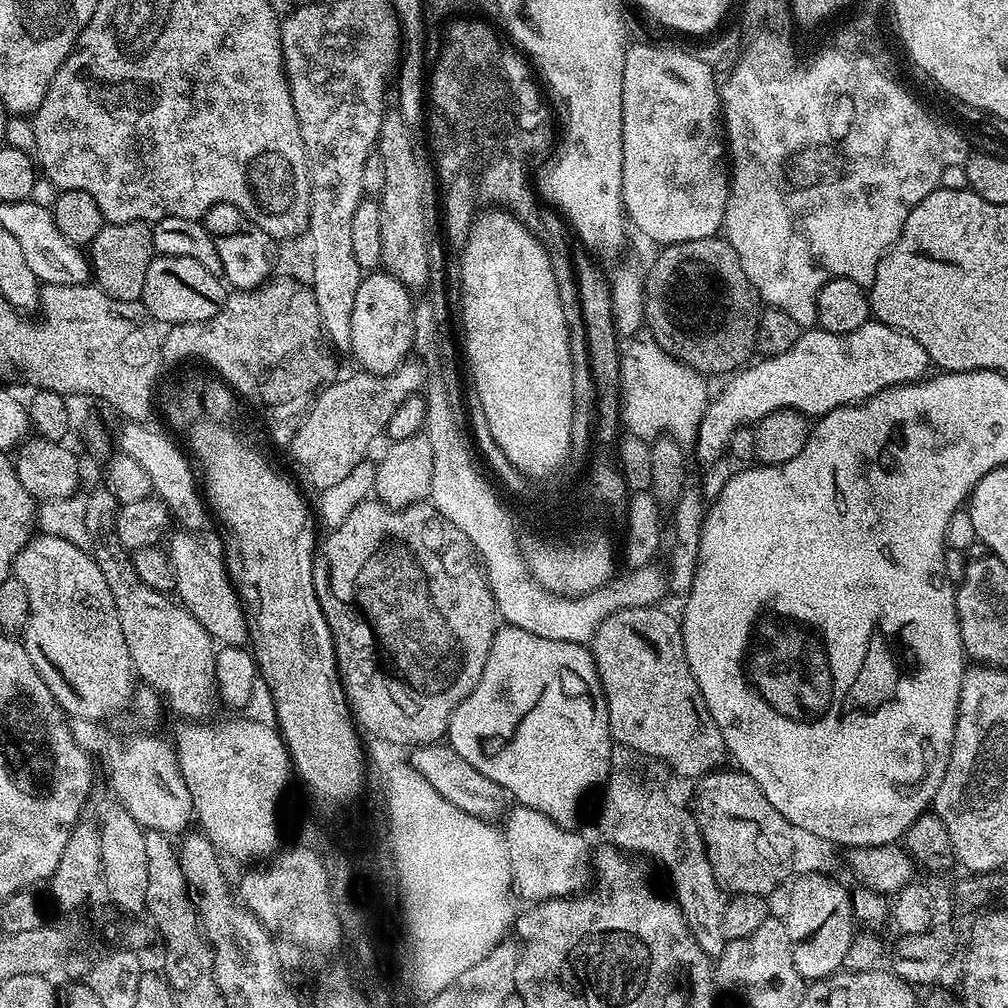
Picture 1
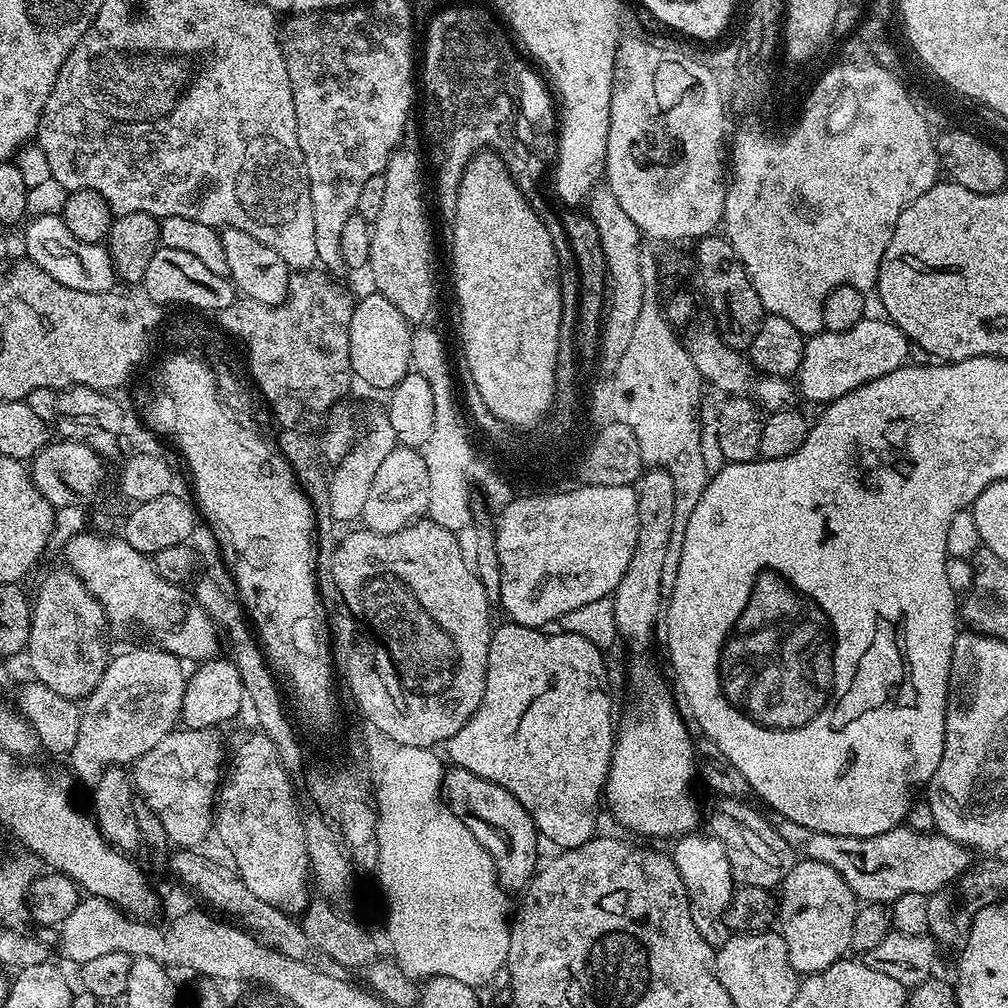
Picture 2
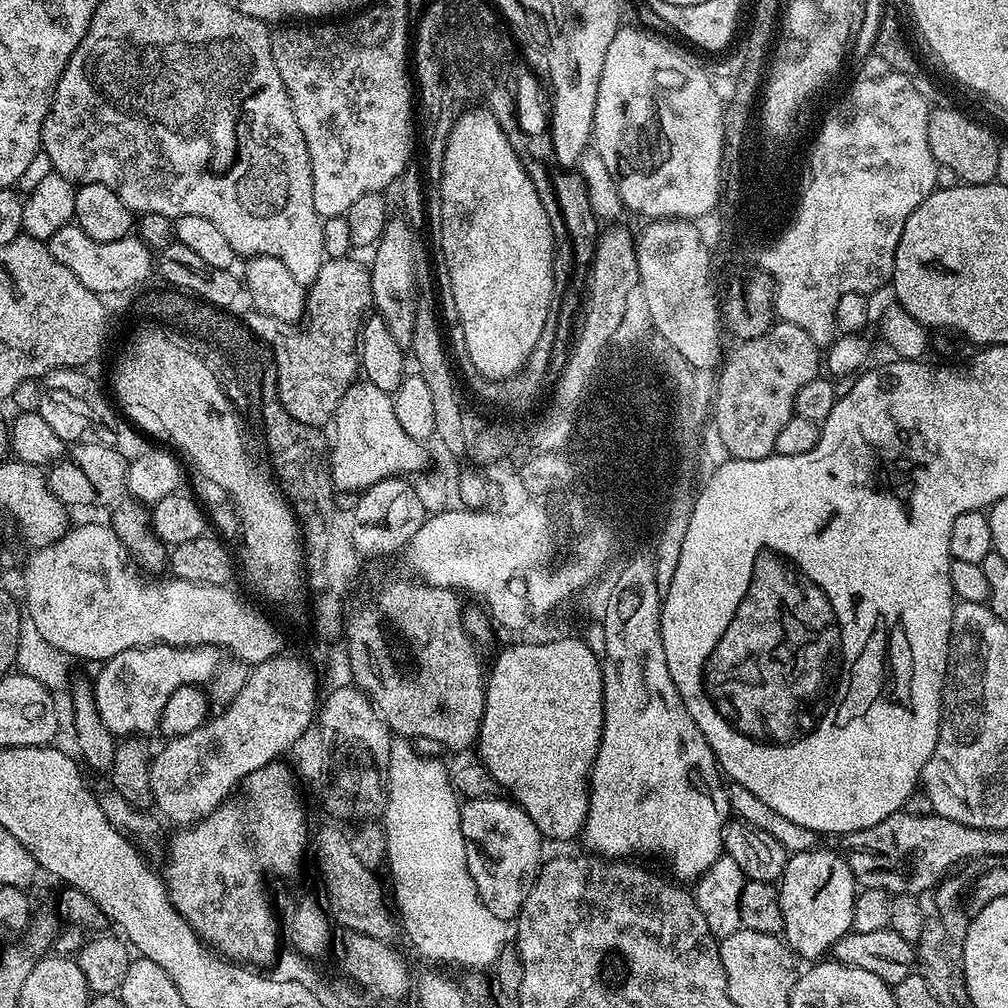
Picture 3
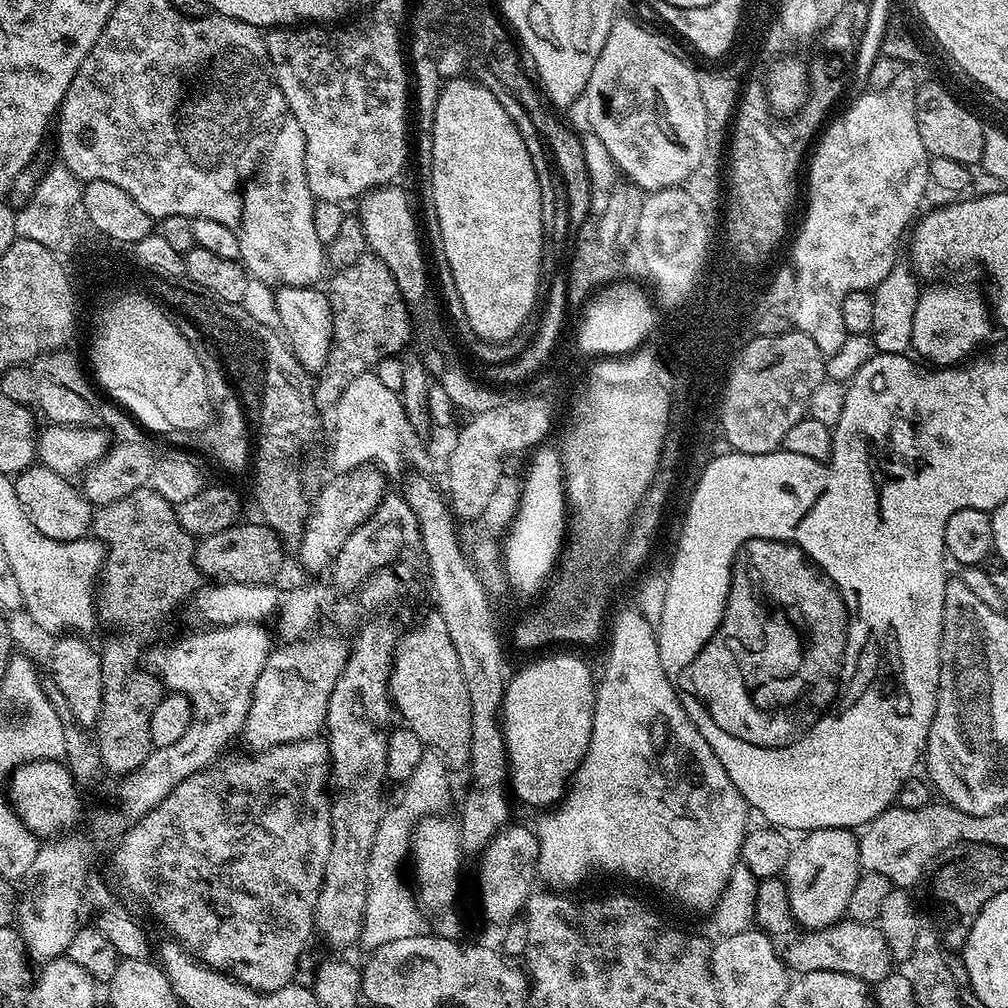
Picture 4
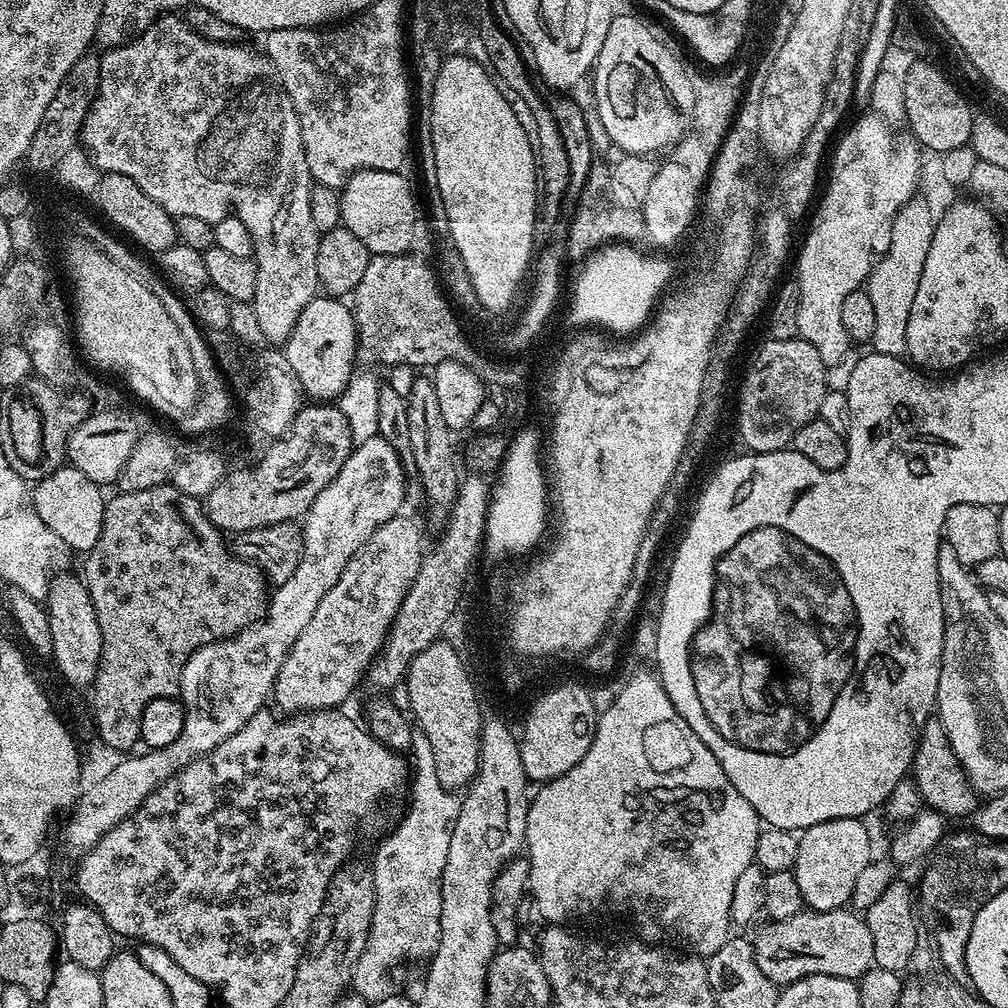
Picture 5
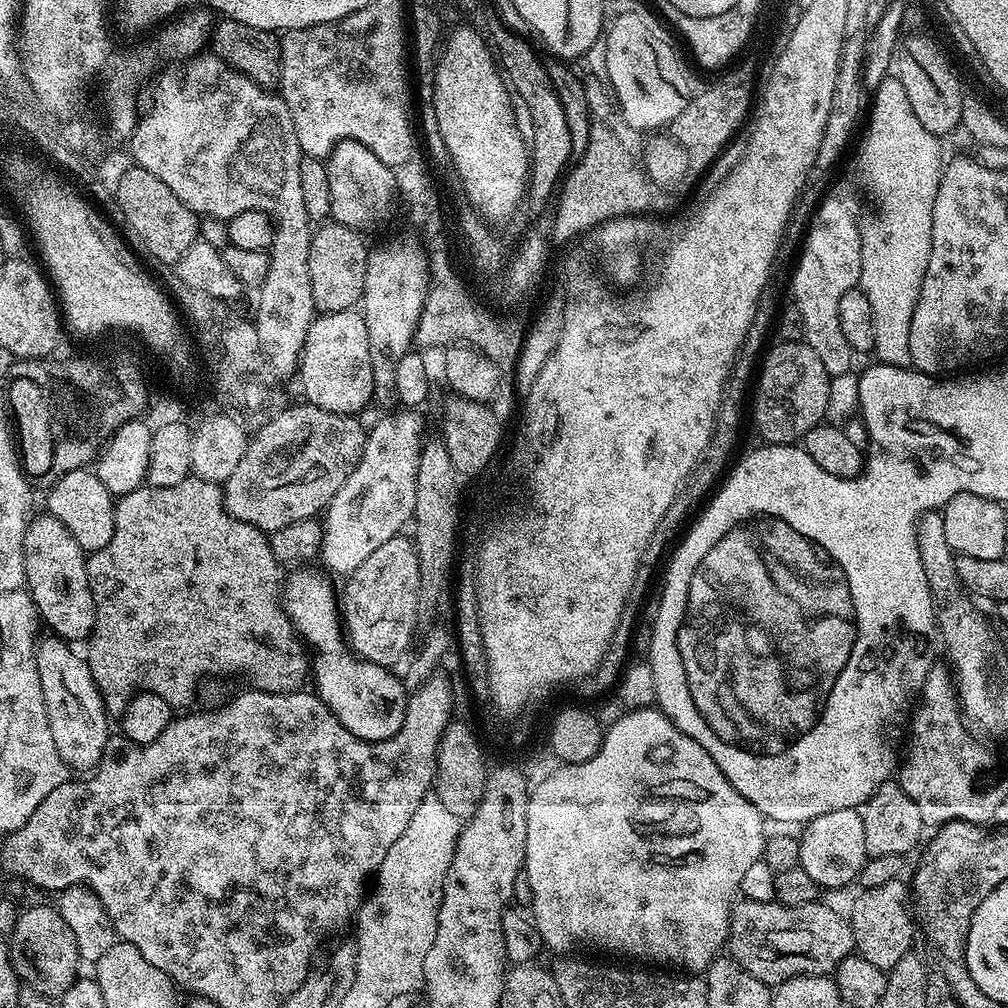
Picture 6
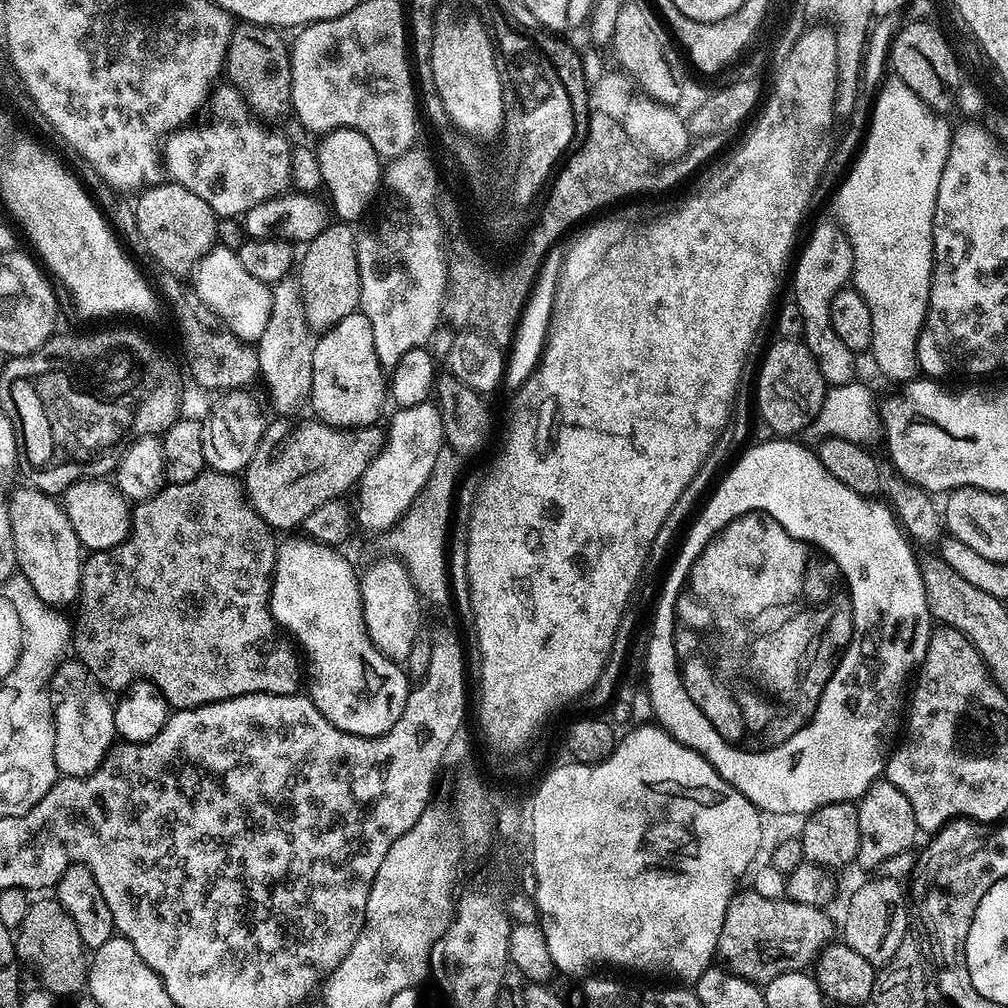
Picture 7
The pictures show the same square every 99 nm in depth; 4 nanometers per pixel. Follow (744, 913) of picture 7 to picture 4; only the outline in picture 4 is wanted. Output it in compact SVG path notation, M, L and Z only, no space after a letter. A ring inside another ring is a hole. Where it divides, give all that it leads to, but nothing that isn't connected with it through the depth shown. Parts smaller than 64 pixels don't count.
M847 918L839 920L825 928L814 928L803 933L801 940L796 940L786 951L786 963L789 969L797 973L837 972L850 974L863 980L869 986L875 986L893 971L894 961L890 946L876 924L863 924Z

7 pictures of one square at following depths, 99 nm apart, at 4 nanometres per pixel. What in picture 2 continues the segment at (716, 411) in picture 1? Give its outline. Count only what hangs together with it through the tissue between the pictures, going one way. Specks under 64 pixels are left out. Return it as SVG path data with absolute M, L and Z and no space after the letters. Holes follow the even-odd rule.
M866 318L858 322L858 326L850 326L850 330L825 330L817 336L807 337L798 373L799 395L803 399L805 396L808 400L817 400L820 406L827 406L833 400L858 390L858 386L874 382L874 378L882 378L882 374L890 374L909 363L908 335L891 320L879 319Z

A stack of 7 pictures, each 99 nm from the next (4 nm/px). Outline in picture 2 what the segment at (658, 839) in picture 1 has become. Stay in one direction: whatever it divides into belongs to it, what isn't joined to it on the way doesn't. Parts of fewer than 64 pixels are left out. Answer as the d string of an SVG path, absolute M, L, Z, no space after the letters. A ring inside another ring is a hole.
M684 834L675 841L670 848L670 855L676 864L678 874L682 874L682 882L688 891L690 910L694 914L694 924L702 933L702 938L714 946L724 944L730 935L725 920L727 908L730 906L734 881L730 862L724 856L722 842L711 834L696 836L697 834Z

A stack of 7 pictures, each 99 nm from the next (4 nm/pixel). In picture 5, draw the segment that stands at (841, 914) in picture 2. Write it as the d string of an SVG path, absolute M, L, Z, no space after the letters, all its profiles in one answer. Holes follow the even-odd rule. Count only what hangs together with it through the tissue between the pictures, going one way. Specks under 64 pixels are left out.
M834 818L830 822L818 822L799 833L800 845L794 873L798 890L801 891L804 903L811 911L829 912L835 908L845 907L851 901L858 873L874 859L872 840L868 837L868 828L864 823L865 821L860 818Z

